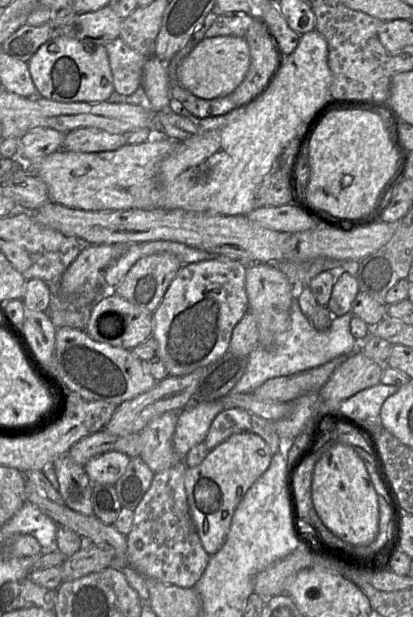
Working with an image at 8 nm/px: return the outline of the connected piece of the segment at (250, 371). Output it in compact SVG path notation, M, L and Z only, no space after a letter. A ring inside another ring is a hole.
M295 293L290 311L290 328L277 337L274 348L265 349L259 344L257 345L248 356L245 373L231 392L253 393L255 389L271 378L293 375L321 366L342 355L352 355L360 344L351 334L350 320L352 316L352 312L342 316L333 316L328 331L317 331L310 324L308 317L302 313Z

